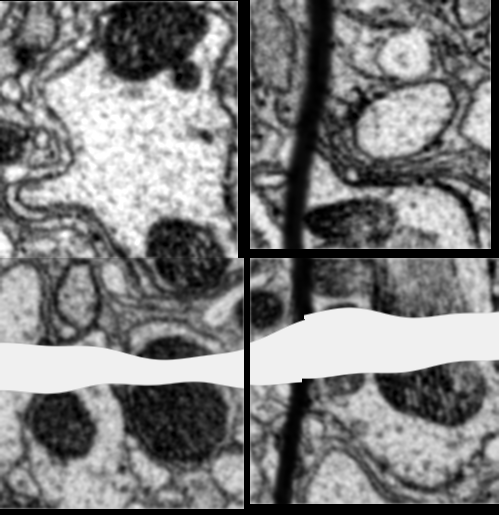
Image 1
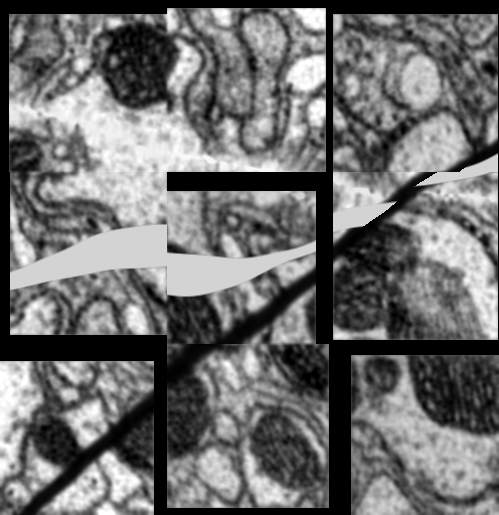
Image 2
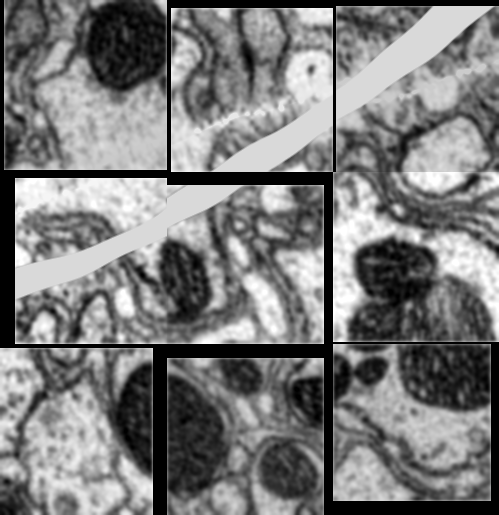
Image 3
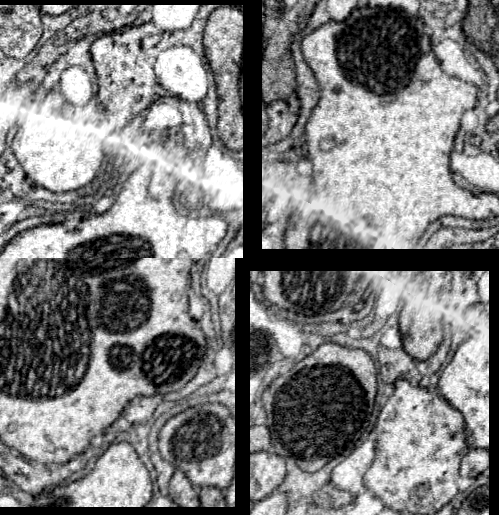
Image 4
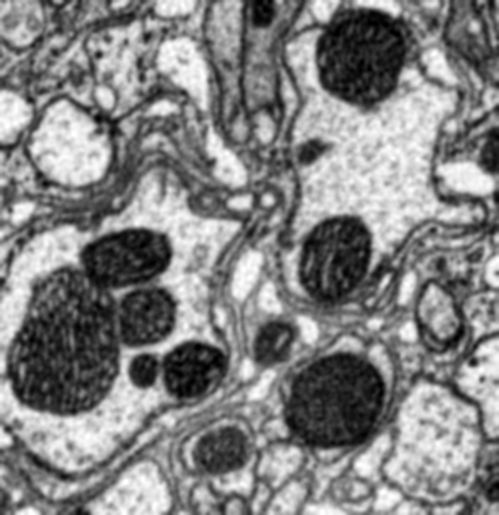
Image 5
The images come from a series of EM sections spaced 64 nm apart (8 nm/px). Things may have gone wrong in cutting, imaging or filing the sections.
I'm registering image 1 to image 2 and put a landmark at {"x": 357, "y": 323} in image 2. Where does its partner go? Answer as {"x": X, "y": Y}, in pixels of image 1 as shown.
{"x": 335, "y": 290}

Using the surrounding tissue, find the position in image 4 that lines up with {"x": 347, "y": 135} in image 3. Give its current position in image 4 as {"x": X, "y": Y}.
{"x": 166, "y": 132}

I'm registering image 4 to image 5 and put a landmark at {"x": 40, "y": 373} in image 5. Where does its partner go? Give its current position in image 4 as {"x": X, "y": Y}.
{"x": 19, "y": 362}

